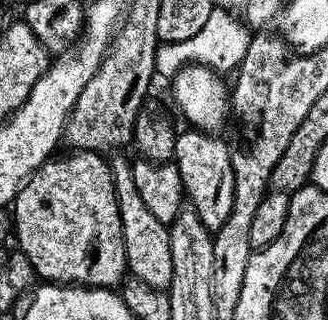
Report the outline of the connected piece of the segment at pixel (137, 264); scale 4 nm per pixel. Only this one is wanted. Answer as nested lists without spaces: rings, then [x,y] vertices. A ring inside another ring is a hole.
[[[121,153],[114,154],[113,157],[114,159],[111,159],[113,184],[119,205],[128,274],[149,286],[168,289],[173,276],[169,228],[159,221],[159,217],[151,214],[151,209],[147,209],[147,205],[143,205],[143,197],[139,197],[139,189],[135,189],[135,177],[131,177],[130,160],[128,158],[125,160]]]

